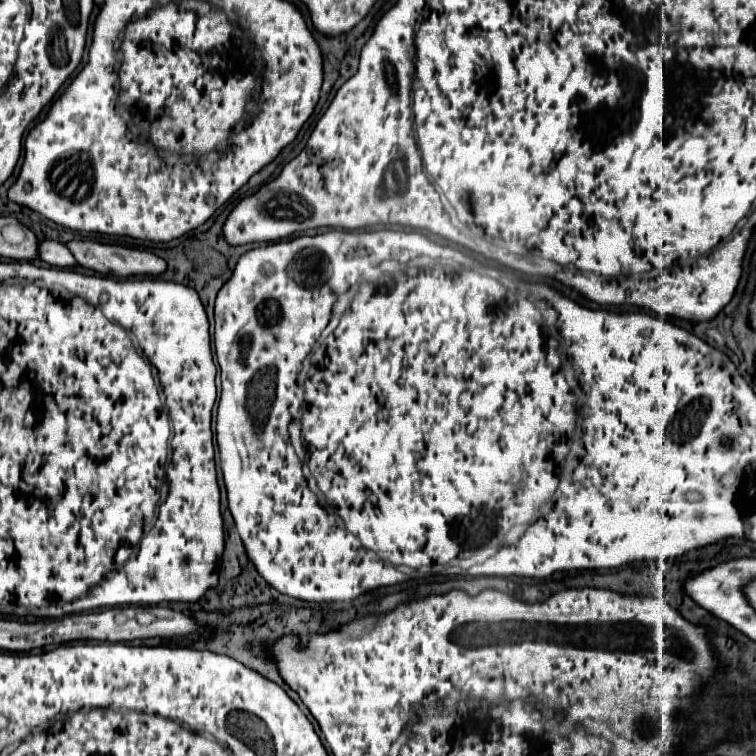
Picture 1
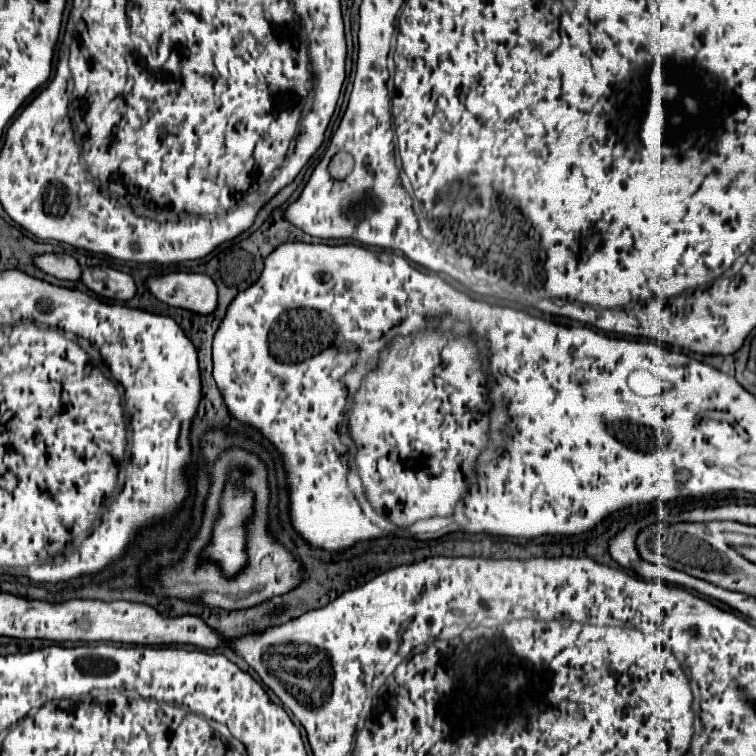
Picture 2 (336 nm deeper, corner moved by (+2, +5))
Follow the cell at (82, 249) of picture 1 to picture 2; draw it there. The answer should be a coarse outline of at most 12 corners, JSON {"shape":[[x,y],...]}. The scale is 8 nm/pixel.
{"shape":[[207,274],[149,276],[145,288],[161,302],[209,314],[217,286]]}

